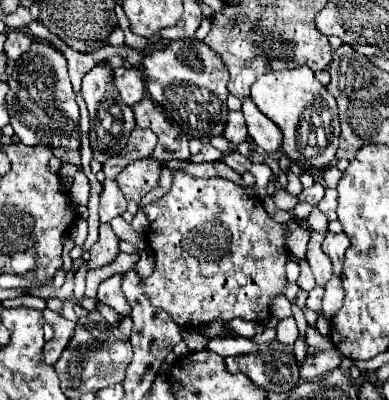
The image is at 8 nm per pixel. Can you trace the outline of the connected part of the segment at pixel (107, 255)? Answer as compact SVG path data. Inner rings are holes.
M101 223L101 225L99 225L99 239L97 239L97 243L89 249L91 259L89 259L89 263L87 263L81 271L87 271L87 269L93 269L93 267L101 267L101 265L111 263L111 261L117 257L117 253L119 253L117 241L119 241L119 239L115 237L111 225L109 225L109 223Z

